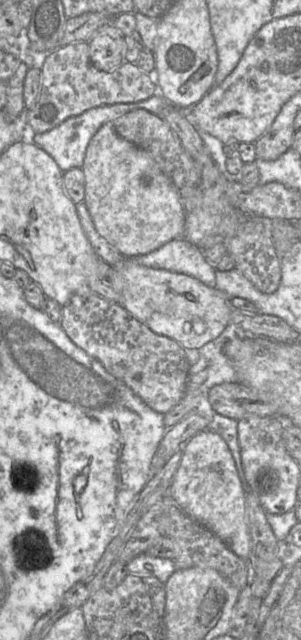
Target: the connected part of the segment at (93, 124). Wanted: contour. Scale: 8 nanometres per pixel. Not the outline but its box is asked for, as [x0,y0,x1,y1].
[31,92,173,172]

